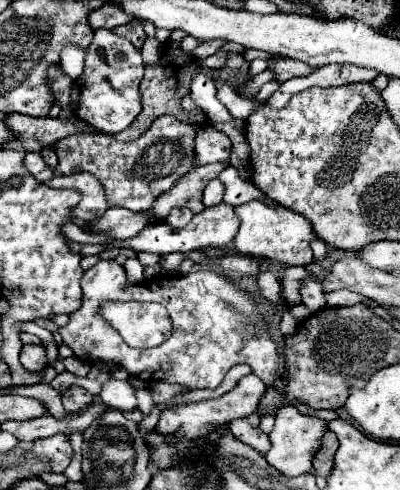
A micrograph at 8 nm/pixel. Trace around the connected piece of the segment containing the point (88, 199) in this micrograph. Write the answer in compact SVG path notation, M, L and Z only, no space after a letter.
M71 174L71 176L55 176L47 182L43 182L49 188L69 188L69 190L77 190L81 194L81 202L77 206L71 208L71 214L75 218L81 220L91 220L97 218L99 214L103 214L103 210L107 210L107 202L105 202L105 190L103 186L99 186L99 182L91 176L91 174Z

